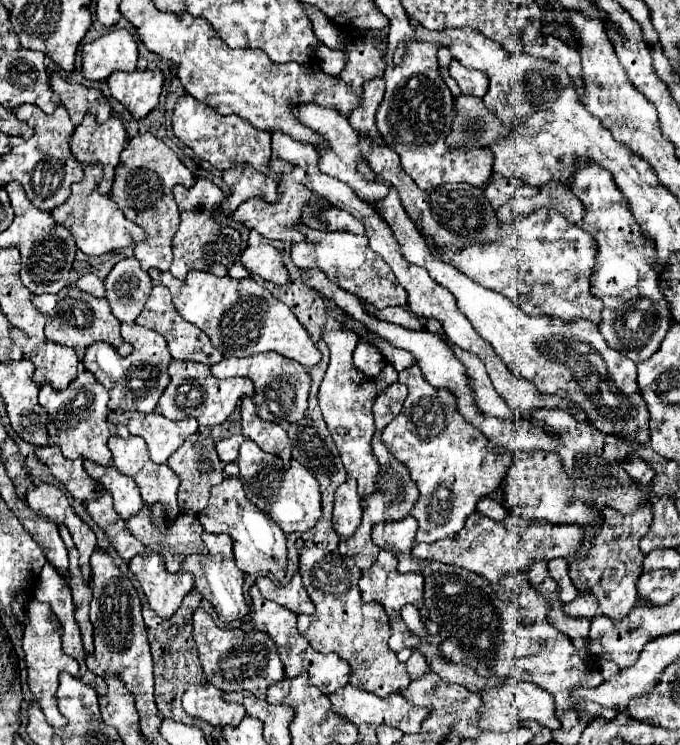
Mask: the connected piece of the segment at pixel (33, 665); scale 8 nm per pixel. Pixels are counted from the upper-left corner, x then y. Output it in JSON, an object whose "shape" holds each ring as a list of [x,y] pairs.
{"shape":[[[33,598],[27,606],[27,622],[23,628],[23,650],[25,650],[25,662],[27,662],[27,674],[29,674],[29,688],[35,694],[47,722],[55,728],[65,726],[65,718],[57,712],[57,684],[59,684],[59,672],[67,670],[77,676],[77,660],[73,660],[69,654],[63,652],[63,642],[61,642],[61,630],[57,628],[55,614],[49,604],[39,602]]]}

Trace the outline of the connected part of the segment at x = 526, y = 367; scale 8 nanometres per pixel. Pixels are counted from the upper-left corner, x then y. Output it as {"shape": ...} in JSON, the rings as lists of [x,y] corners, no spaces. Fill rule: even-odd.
{"shape":[[[397,190],[389,192],[389,196],[381,200],[381,216],[391,226],[401,254],[409,262],[425,268],[437,284],[455,296],[459,310],[467,316],[477,334],[495,348],[495,352],[513,372],[533,382],[539,392],[575,400],[583,410],[587,410],[589,420],[597,430],[637,438],[643,444],[649,442],[649,412],[637,388],[637,366],[633,360],[609,348],[597,324],[585,318],[565,322],[551,316],[529,316],[521,312],[521,308],[517,308],[507,296],[479,286],[453,264],[441,262],[441,258],[431,252],[425,238],[407,216]],[[623,400],[629,404],[623,404]]]}

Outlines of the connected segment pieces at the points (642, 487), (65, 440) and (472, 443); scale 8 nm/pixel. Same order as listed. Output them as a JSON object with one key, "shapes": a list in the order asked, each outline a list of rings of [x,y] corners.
{"shapes":[[[[629,452],[627,458],[621,460],[619,464],[629,474],[629,478],[637,486],[637,490],[641,492],[639,508],[631,514],[621,514],[615,508],[605,506],[605,510],[603,510],[605,524],[601,524],[597,536],[593,538],[589,556],[583,560],[569,562],[569,576],[575,584],[575,588],[581,592],[593,594],[599,600],[601,614],[605,614],[611,620],[625,618],[625,614],[629,614],[629,610],[637,602],[637,580],[643,574],[643,568],[641,568],[643,556],[639,550],[639,540],[641,540],[641,536],[645,536],[645,532],[649,530],[649,524],[653,520],[651,484],[655,478],[655,470],[643,458],[639,458],[635,452]]],[[[81,368],[79,376],[65,390],[57,390],[49,382],[43,384],[39,390],[39,402],[41,406],[47,408],[49,414],[47,430],[51,442],[61,448],[65,458],[73,460],[77,456],[83,456],[103,466],[111,464],[111,452],[107,448],[107,440],[109,436],[117,434],[117,426],[107,420],[109,392],[95,380],[95,376],[89,370]]],[[[413,366],[399,372],[399,382],[403,382],[409,388],[409,396],[405,398],[401,414],[397,414],[395,420],[383,430],[383,440],[387,448],[393,452],[393,456],[397,456],[397,460],[401,460],[409,468],[411,478],[417,482],[421,494],[415,508],[411,510],[411,516],[419,522],[417,542],[431,544],[437,542],[439,538],[457,534],[463,528],[465,520],[475,512],[477,500],[491,494],[501,484],[501,478],[509,468],[509,456],[495,454],[489,448],[483,432],[469,424],[459,412],[457,396],[447,388],[433,388],[425,380],[421,368]]]]}

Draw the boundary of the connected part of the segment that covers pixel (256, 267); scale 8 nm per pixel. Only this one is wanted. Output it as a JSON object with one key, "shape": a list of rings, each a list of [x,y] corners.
{"shape":[[[269,244],[259,246],[247,246],[247,250],[241,256],[243,266],[263,280],[271,280],[275,284],[287,282],[287,268],[283,264],[281,252]]]}

